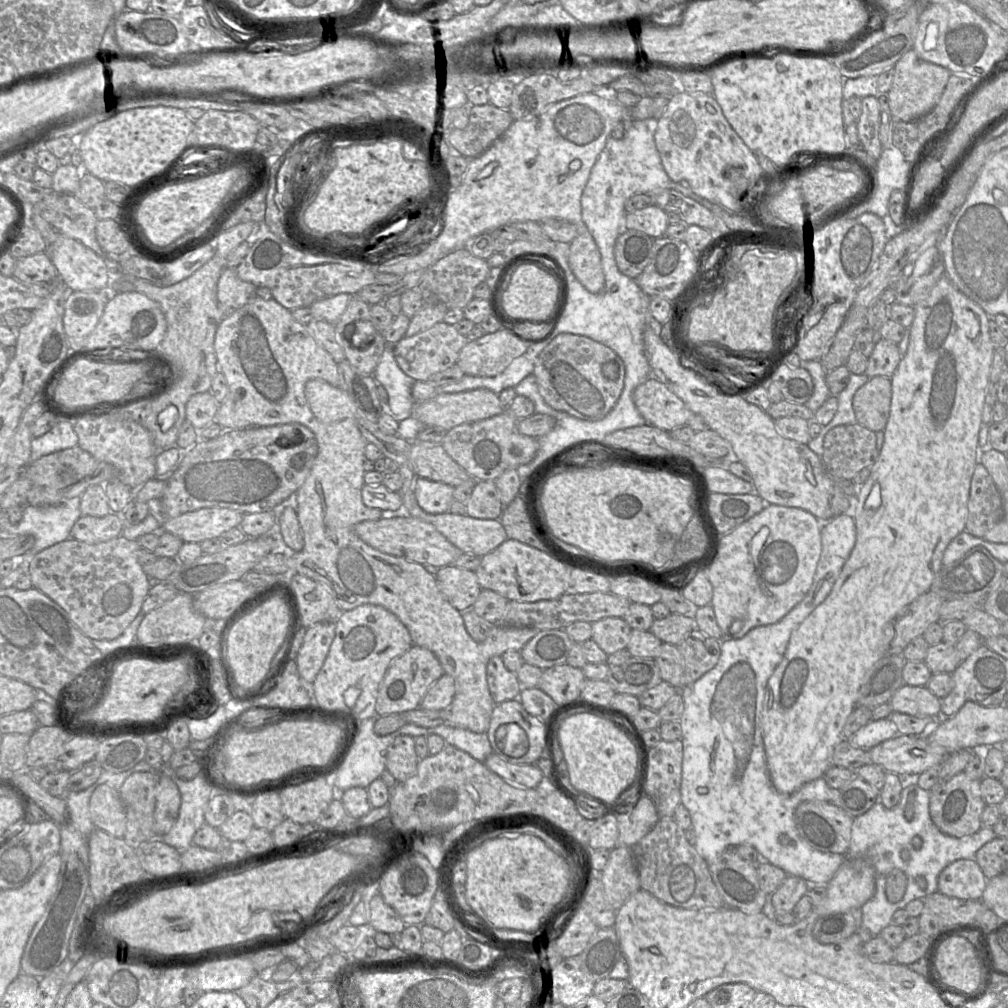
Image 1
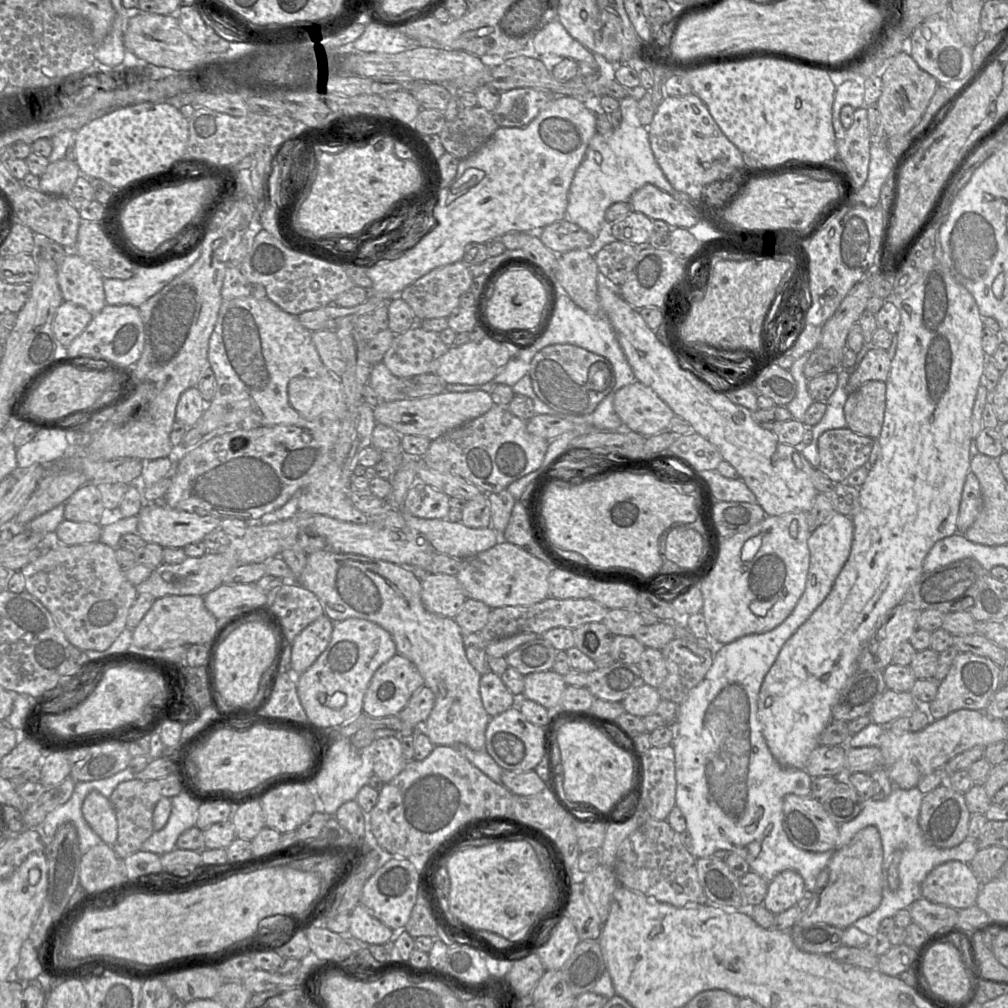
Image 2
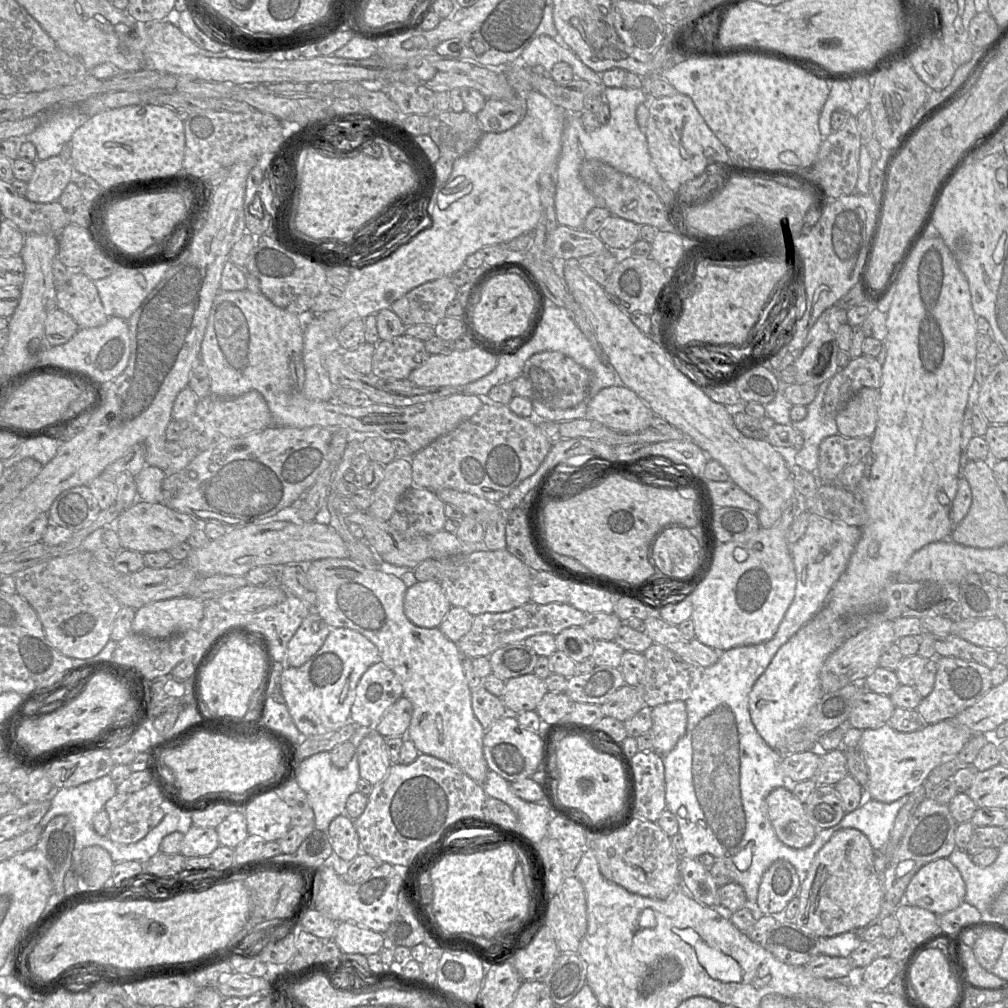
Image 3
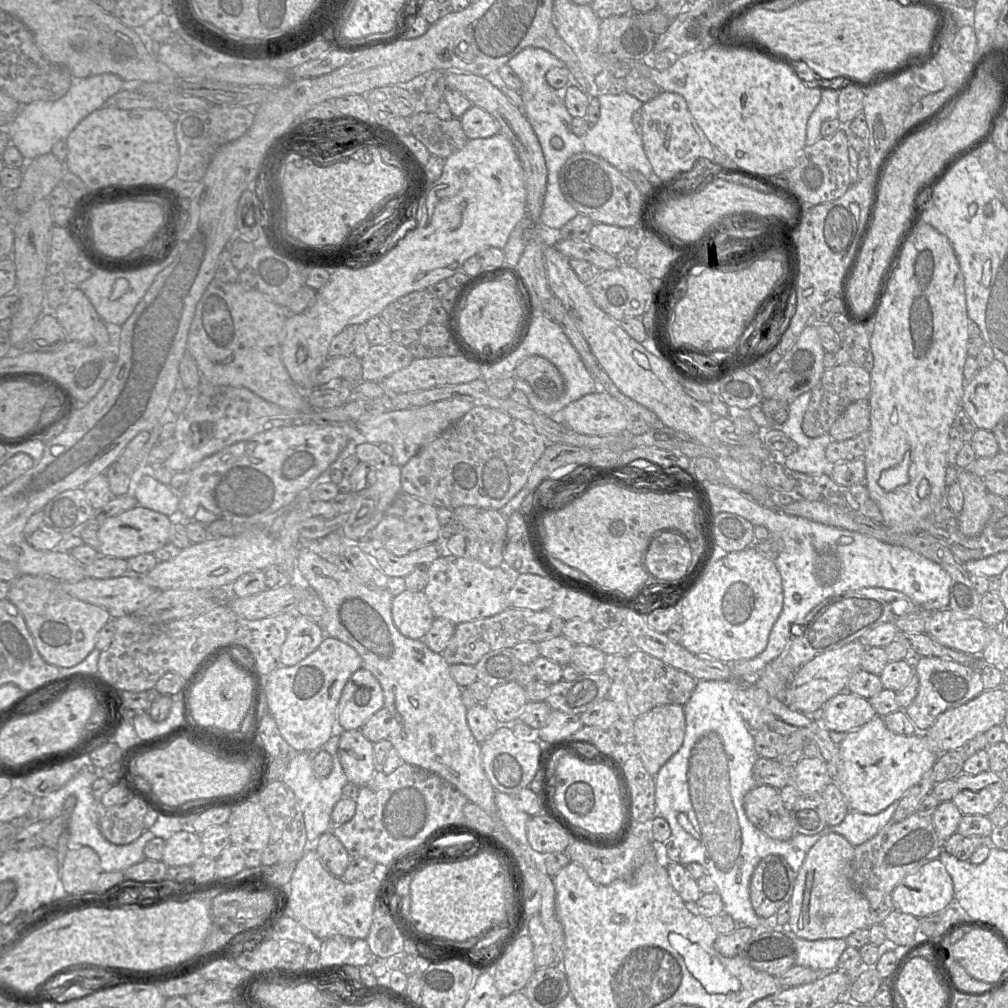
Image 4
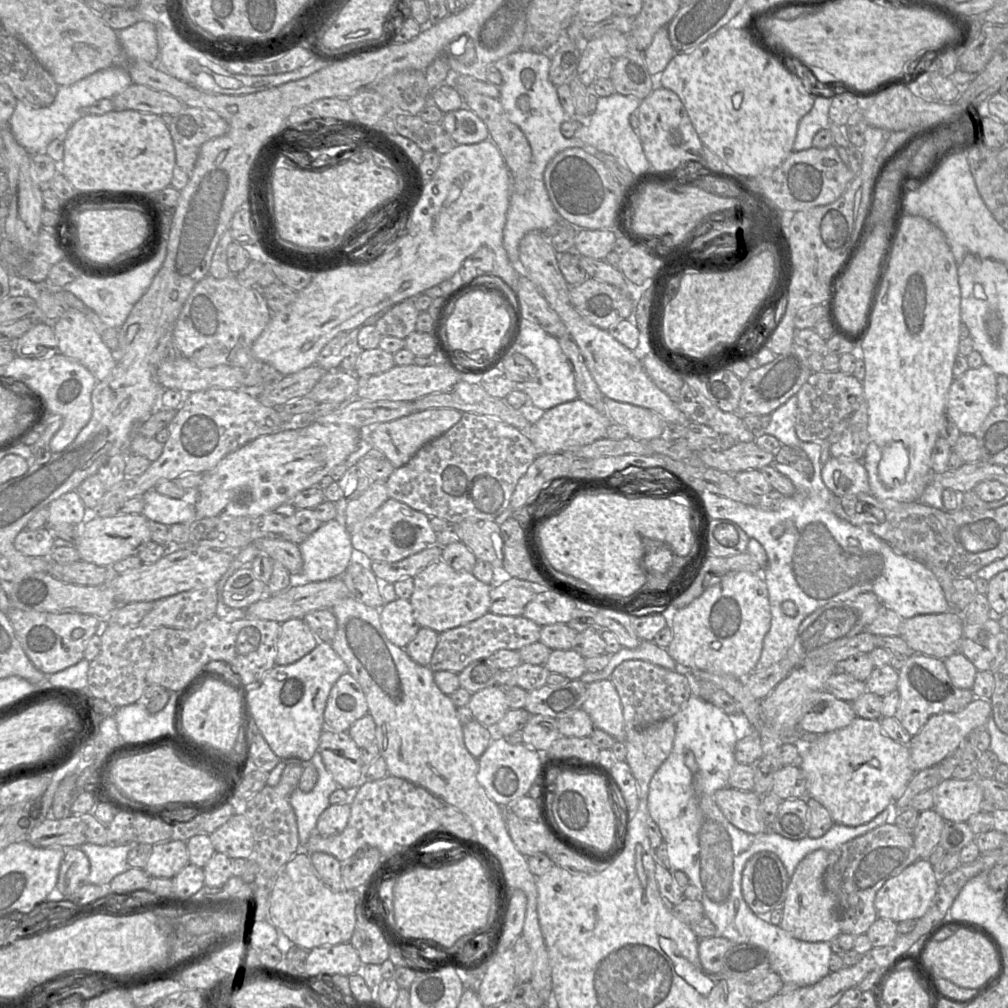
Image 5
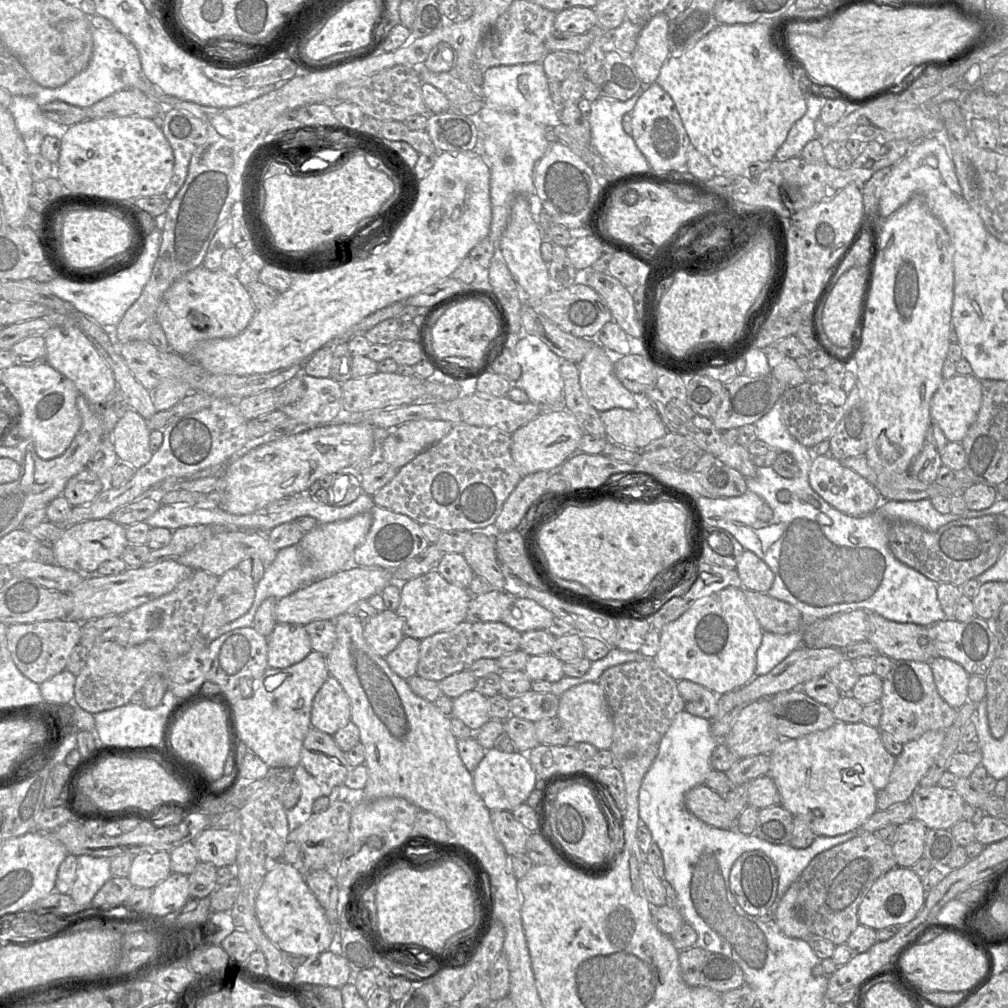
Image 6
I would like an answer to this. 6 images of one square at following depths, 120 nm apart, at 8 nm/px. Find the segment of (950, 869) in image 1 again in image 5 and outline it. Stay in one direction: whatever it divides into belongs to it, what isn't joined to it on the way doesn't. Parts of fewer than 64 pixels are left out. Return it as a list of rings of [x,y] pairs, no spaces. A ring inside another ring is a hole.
[[[917,859],[898,875],[888,879],[878,890],[874,906],[878,917],[895,922],[922,917],[931,906],[938,889],[938,879],[933,865],[927,859]]]

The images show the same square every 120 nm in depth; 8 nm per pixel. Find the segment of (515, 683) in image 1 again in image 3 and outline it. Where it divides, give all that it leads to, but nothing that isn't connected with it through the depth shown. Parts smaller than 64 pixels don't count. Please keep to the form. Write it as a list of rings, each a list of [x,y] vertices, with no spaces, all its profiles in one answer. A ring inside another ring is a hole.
[[[476,686],[471,692],[474,715],[485,730],[508,714],[502,699],[489,693],[483,686]]]

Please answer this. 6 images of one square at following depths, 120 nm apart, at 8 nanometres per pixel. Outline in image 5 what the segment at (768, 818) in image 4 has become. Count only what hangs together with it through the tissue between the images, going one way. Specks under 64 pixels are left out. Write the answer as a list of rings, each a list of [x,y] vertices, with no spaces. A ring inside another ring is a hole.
[[[726,787],[715,792],[714,800],[725,818],[736,828],[750,834],[767,831],[761,814],[761,796],[753,791]]]

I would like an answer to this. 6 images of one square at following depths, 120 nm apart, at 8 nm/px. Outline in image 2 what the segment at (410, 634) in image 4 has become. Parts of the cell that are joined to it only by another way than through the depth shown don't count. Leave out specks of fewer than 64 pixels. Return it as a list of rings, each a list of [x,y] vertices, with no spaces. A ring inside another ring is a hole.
[[[428,574],[421,584],[422,603],[431,613],[454,618],[467,600],[456,575]]]

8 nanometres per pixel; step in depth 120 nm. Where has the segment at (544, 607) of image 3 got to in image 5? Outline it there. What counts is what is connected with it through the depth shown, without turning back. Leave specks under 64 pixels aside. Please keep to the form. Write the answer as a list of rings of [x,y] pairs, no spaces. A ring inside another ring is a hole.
[[[491,612],[459,627],[439,633],[429,667],[432,671],[452,671],[459,673],[470,663],[489,658],[501,649],[519,650],[538,642],[542,626],[524,616],[497,615]]]

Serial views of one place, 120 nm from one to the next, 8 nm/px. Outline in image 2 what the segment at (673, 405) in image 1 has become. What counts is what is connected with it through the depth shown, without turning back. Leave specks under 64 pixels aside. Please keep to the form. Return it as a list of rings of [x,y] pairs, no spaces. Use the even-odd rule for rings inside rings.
[[[635,381],[619,389],[614,410],[623,427],[649,437],[667,429],[673,410],[648,386]]]

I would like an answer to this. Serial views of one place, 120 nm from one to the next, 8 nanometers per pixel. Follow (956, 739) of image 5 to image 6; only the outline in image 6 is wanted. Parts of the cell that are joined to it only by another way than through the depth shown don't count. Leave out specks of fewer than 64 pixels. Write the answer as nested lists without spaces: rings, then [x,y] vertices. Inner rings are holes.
[[[945,730],[928,731],[903,745],[886,786],[877,794],[877,811],[909,800],[941,750]]]

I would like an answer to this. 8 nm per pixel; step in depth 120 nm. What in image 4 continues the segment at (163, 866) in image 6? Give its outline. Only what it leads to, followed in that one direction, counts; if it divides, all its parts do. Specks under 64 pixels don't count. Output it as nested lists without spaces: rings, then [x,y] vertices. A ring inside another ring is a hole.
[[[180,831],[165,841],[162,861],[169,867],[192,866],[202,856],[200,835]]]

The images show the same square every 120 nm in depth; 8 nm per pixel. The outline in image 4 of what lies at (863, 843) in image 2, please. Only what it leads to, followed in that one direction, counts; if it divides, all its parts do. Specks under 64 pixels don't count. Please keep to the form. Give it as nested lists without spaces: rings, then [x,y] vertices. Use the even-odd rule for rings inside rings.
[[[838,833],[820,838],[808,851],[796,873],[796,880],[789,900],[790,918],[786,928],[800,938],[819,940],[843,938],[858,929],[869,928],[870,904],[852,884],[850,866],[854,846]]]

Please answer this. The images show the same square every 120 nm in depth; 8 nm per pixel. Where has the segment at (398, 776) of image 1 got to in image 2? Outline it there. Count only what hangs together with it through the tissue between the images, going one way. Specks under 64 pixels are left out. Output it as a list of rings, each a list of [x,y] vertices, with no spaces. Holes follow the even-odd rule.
[[[393,736],[376,739],[373,773],[385,783],[397,776],[406,763],[399,739]]]

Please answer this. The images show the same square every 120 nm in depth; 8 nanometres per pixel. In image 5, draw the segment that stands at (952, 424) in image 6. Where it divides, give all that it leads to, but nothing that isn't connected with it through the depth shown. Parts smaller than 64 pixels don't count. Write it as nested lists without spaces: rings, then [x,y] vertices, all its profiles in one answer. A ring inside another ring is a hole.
[[[983,364],[977,369],[969,368],[959,378],[955,378],[951,383],[946,401],[946,417],[956,425],[961,434],[975,434],[981,427],[990,411],[996,405],[997,376],[998,375],[990,366]]]

